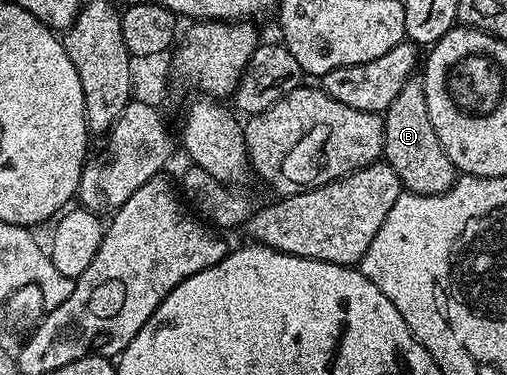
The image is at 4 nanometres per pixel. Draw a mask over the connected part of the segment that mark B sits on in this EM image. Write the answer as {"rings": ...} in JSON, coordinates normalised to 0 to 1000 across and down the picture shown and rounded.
{"rings":[[[830,205],[809,208],[797,224],[797,235],[789,235],[789,256],[781,256],[781,267],[773,267],[773,277],[757,296],[753,339],[757,341],[753,387],[757,427],[777,451],[781,469],[789,469],[795,509],[813,517],[874,517],[892,501],[899,456],[884,405],[876,405],[876,384],[868,384],[868,363],[860,363],[860,341],[852,341],[852,317],[844,309],[844,267],[836,256]]]}

